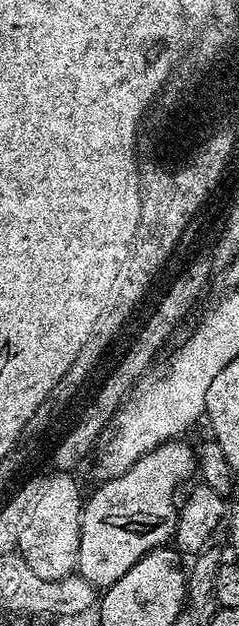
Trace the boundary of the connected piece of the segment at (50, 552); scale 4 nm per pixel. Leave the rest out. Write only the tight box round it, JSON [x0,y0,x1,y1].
[16,474,84,580]

